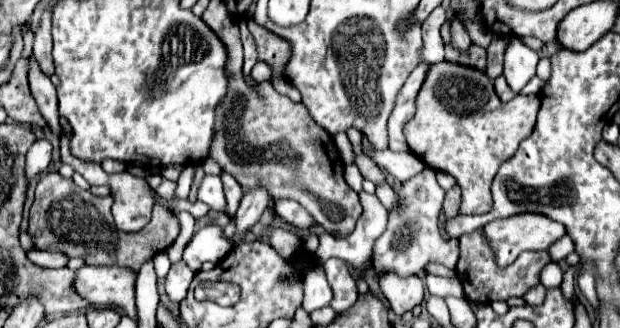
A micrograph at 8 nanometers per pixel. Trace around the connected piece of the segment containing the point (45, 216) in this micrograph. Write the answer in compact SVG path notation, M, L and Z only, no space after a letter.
M58 172L42 176L36 186L36 200L28 224L28 230L34 238L34 246L38 250L48 250L48 252L62 250L68 256L80 256L86 260L86 264L126 266L138 272L146 260L166 250L180 232L176 214L164 206L152 208L152 218L142 230L122 232L116 228L112 220L110 206L112 206L110 196L104 198L92 196L88 190L78 188L70 178L64 178Z

